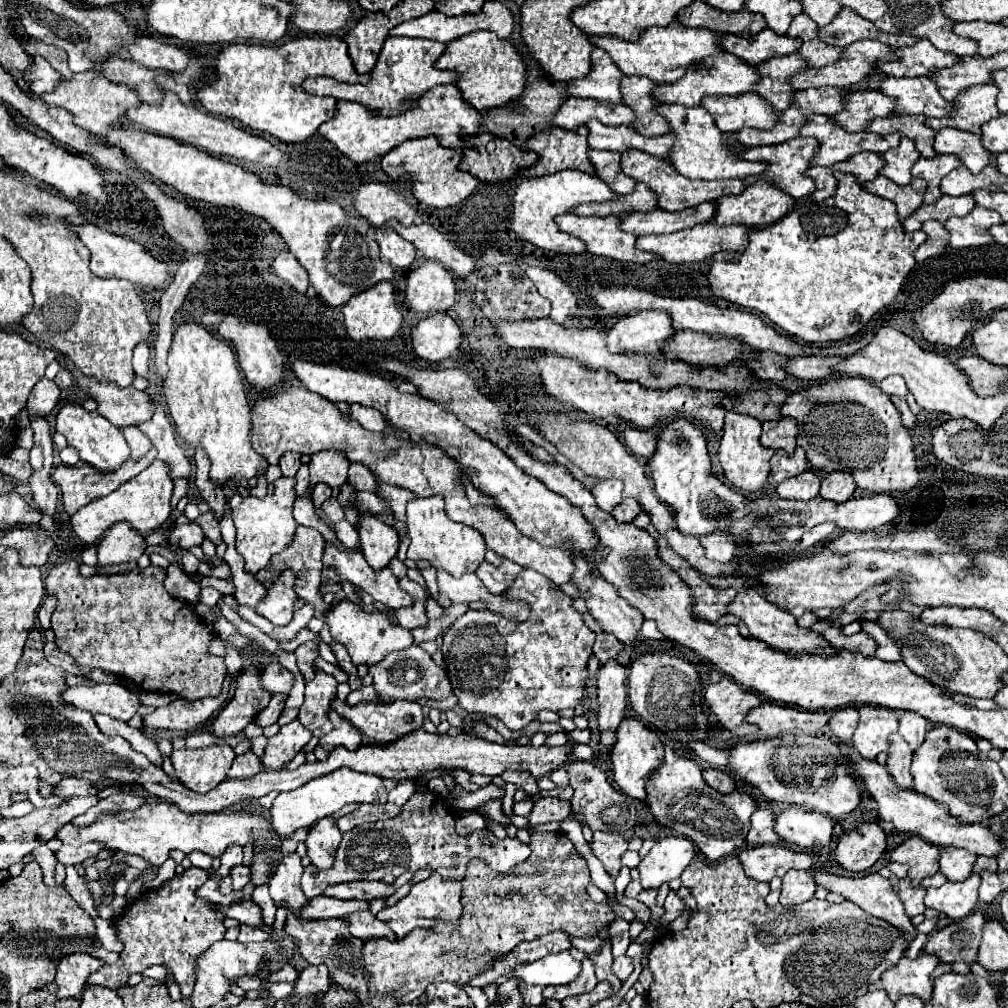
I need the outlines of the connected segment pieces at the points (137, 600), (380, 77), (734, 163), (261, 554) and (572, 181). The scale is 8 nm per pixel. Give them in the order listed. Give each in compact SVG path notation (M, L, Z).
M65 561L51 569L49 577L45 579L47 595L57 597L57 609L53 611L51 629L57 635L57 647L77 663L103 669L117 677L125 677L133 681L143 691L159 691L159 693L181 693L187 701L197 701L201 697L217 697L227 667L221 657L213 657L207 647L211 641L211 631L205 627L203 619L195 615L191 603L183 603L173 599L165 587L165 569L161 567L147 567L147 569L123 569L111 575L93 575L83 577L79 575L77 561Z
M387 37L379 59L371 71L371 79L365 85L347 85L337 83L329 77L311 77L303 81L303 91L311 95L329 95L333 99L345 99L355 103L365 103L375 111L383 111L383 115L391 115L391 111L399 111L399 107L407 107L411 99L419 99L423 91L429 91L435 85L453 83L457 75L453 71L439 71L435 69L435 61L443 55L445 45L439 41L427 39L413 39L413 37Z
M663 103L661 107L655 107L655 111L669 123L671 133L675 135L667 161L683 177L711 179L711 181L713 179L743 179L747 175L759 175L759 171L763 171L763 167L767 167L767 163L751 163L751 161L739 159L737 153L727 147L723 133L715 127L711 115L707 115L707 111L703 111L703 107L683 107L679 103L673 103L673 105Z
M279 477L277 481L269 483L269 495L263 499L257 497L241 497L233 495L229 501L233 523L237 529L237 553L245 559L245 571L255 575L259 569L263 569L269 559L283 549L287 549L293 543L293 535L297 529L297 523L291 515L293 501L295 501L295 479L293 477Z
M559 171L555 175L545 175L539 179L523 179L513 193L511 229L517 233L519 239L529 241L529 243L537 245L539 249L547 249L553 253L581 255L581 253L585 253L583 243L579 243L579 239L575 239L567 233L561 233L555 227L553 217L561 215L565 211L571 211L573 205L591 203L591 201L607 201L611 197L617 197L617 195L607 187L607 183L603 183L599 177L583 175L579 171Z

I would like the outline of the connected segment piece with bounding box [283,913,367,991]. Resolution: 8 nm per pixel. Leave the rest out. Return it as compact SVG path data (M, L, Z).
M287 913L283 927L285 927L287 935L291 935L295 939L299 953L303 955L303 959L307 963L319 963L319 957L321 957L321 961L329 967L329 977L335 979L335 983L339 983L343 987L351 987L351 991L363 991L363 987L367 987L367 979L363 979L363 975L359 975L359 955L363 949L363 941L349 935L347 921L343 921L343 919L303 921L303 919L297 919L293 913Z

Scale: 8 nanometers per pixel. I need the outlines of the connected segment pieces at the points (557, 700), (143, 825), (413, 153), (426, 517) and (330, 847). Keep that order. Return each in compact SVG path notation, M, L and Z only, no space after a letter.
M524 568L504 595L509 599L529 599L531 611L535 611L531 623L511 623L489 611L467 611L467 615L455 621L457 635L447 635L447 639L443 639L443 659L453 693L465 711L495 717L511 731L519 731L537 719L537 713L543 709L575 709L581 703L587 679L587 659L591 655L595 633L583 623L583 615L573 607L573 599L561 593L561 589L551 589L553 587L555 585L545 576Z
M145 803L143 809L137 811L123 811L117 815L101 815L89 827L75 827L71 823L63 825L57 839L65 845L83 845L89 841L105 843L117 851L141 855L143 859L151 861L153 865L165 863L173 849L191 853L203 851L211 857L221 857L229 845L253 843L253 847L275 847L283 837L279 837L271 825L271 821L253 811L233 811L233 813L219 813L219 815L187 815L179 811L173 803Z
M423 137L423 139L409 139L397 147L393 147L389 153L381 159L381 169L393 179L401 181L407 179L411 183L411 193L419 203L425 203L429 207L451 207L467 199L475 187L479 185L479 179L475 179L469 173L459 171L461 151L439 147L435 137Z
M419 497L407 503L407 529L409 529L409 551L407 559L411 561L431 561L435 569L443 569L453 577L463 573L473 573L485 559L485 539L473 527L463 527L461 523L451 521L443 511L443 497Z
M329 817L321 819L313 825L311 835L307 837L307 857L317 869L329 869L335 861L335 851L341 843L343 833L339 831L337 823Z

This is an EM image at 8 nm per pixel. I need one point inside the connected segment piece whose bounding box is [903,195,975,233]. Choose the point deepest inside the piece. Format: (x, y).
(946, 207)

